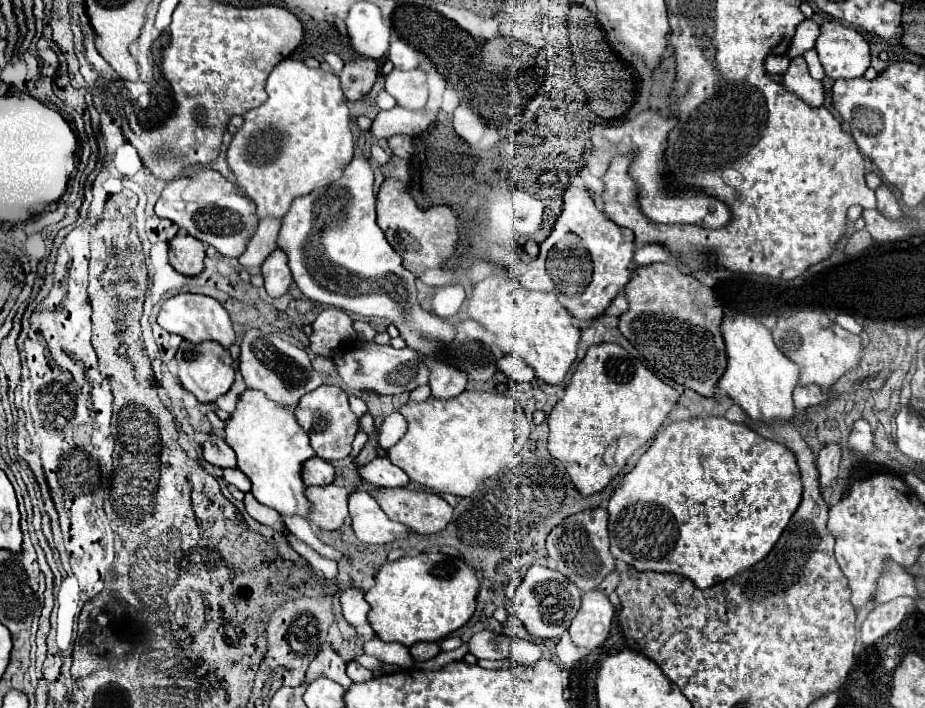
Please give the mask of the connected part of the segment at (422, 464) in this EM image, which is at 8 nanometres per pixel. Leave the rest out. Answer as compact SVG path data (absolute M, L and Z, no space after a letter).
M464 390L462 394L448 398L448 400L438 400L432 396L424 402L408 400L398 412L406 418L408 430L388 450L388 458L392 464L400 466L410 476L412 482L416 482L424 488L430 488L438 494L470 496L486 478L490 478L498 470L506 468L508 460L512 456L520 454L522 446L528 442L528 436L530 436L530 422L526 418L524 410L516 404L516 400L512 400L510 396L504 396L504 394Z

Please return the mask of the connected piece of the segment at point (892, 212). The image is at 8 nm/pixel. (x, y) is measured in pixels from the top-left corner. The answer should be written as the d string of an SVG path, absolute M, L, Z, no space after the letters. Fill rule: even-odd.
M886 184L878 186L876 198L878 198L878 210L880 210L882 214L886 214L888 218L900 218L902 208L900 208L900 204L898 204L894 192L892 192Z

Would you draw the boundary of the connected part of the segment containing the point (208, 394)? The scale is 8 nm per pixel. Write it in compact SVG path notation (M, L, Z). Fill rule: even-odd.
M184 340L176 352L178 378L182 386L192 392L200 402L214 402L218 396L226 394L234 382L234 360L230 352L218 342L200 342L192 344Z

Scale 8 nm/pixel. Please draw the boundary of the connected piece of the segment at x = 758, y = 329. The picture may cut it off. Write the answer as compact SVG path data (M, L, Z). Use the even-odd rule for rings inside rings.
M736 314L732 320L724 318L722 332L728 352L728 368L718 386L728 392L734 404L738 404L756 422L792 422L792 418L796 416L792 390L798 386L800 370L776 348L776 344L772 342L772 332L750 314Z

